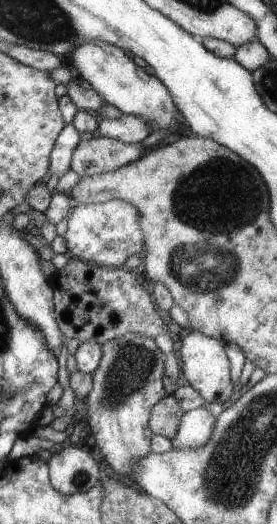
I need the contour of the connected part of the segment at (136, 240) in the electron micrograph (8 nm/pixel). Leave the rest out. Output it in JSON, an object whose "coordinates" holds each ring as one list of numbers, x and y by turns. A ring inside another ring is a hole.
{"coordinates":[[112,199,106,202,75,203,67,215,65,241,70,257,93,262,107,268,121,268,132,255,144,253,144,231,140,211,127,200]]}

